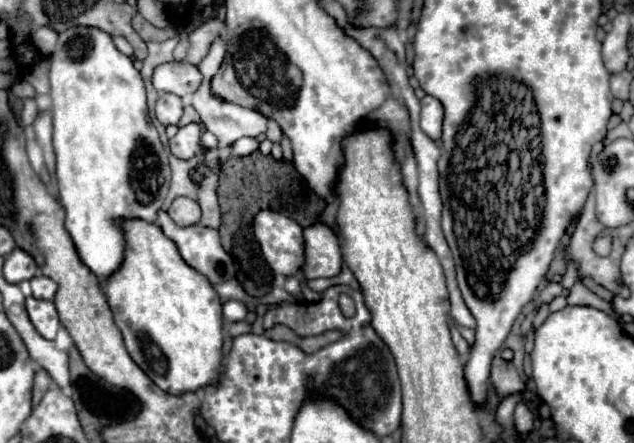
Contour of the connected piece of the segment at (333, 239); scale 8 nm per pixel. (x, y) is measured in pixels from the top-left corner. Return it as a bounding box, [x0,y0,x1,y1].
[305,223,343,279]

